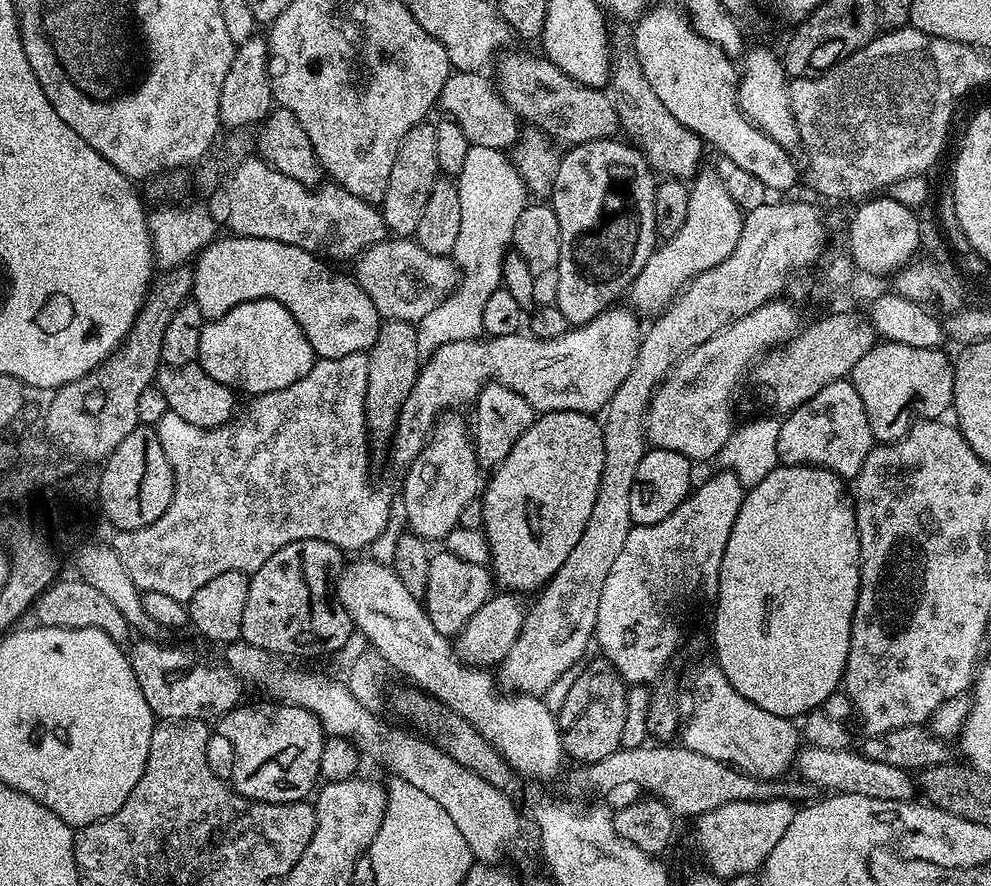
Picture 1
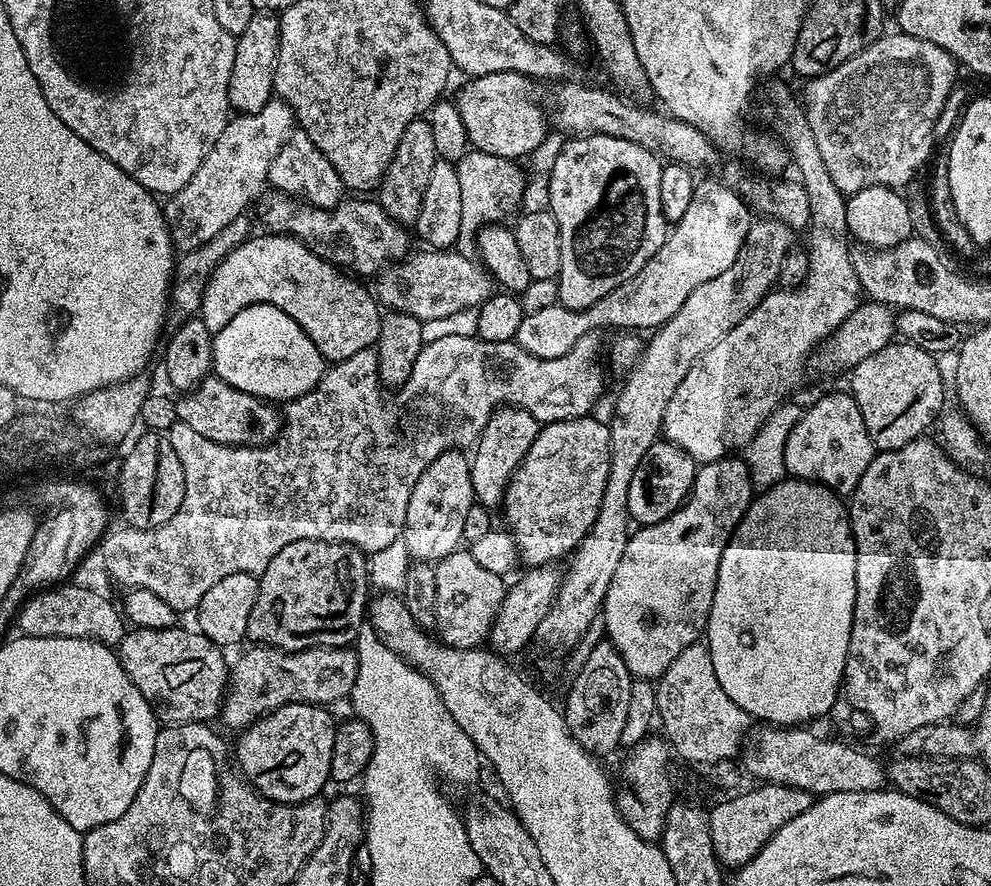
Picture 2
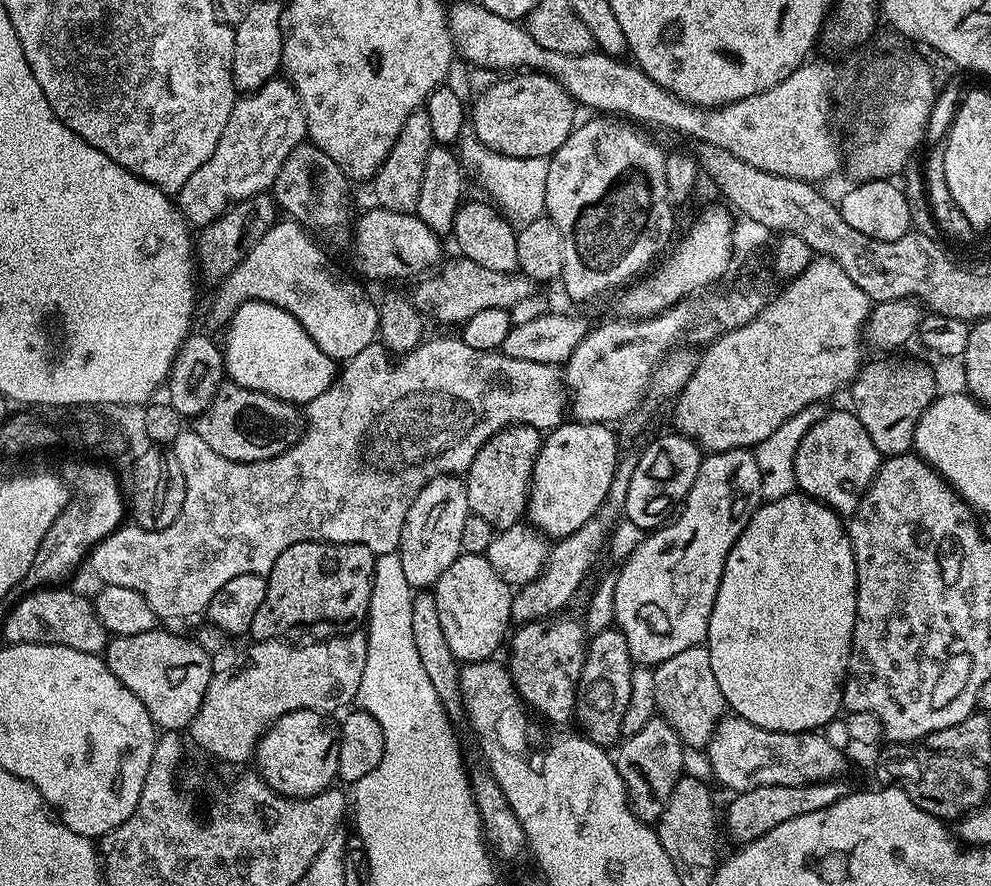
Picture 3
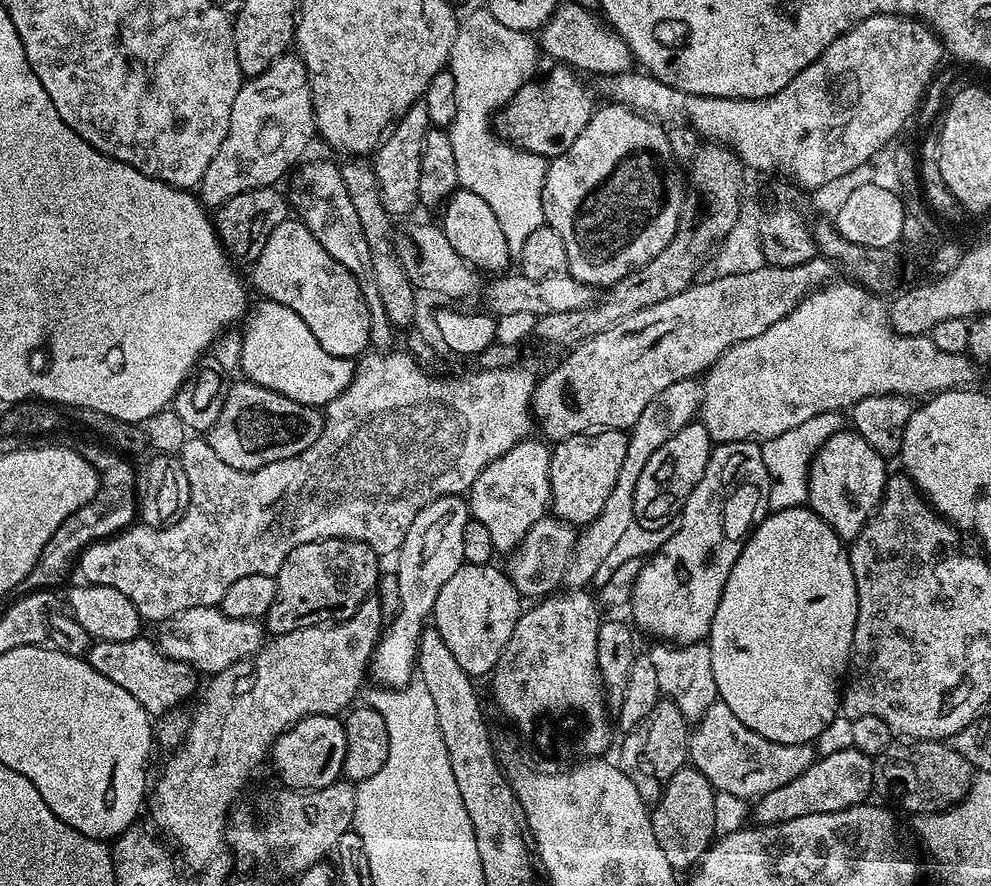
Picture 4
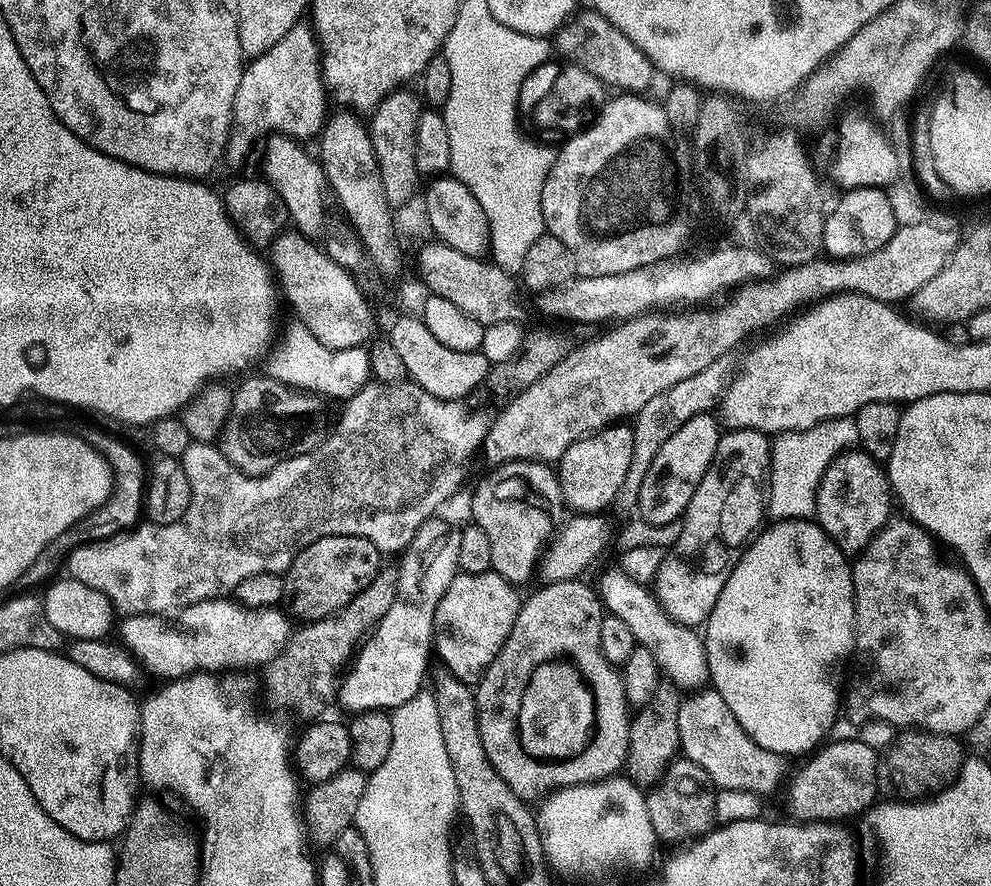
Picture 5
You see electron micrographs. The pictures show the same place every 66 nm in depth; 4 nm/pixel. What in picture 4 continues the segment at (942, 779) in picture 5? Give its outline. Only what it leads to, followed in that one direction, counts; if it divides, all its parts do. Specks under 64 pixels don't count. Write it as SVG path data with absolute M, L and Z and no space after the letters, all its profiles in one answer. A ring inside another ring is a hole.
M912 740L893 742L880 756L875 757L875 783L884 792L892 791L908 812L927 814L955 808L972 786L974 769L962 754L942 740Z

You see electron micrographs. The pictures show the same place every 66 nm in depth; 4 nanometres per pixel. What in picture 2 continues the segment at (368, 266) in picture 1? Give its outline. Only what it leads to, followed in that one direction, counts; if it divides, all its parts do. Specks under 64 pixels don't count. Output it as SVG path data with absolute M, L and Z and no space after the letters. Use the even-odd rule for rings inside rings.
M459 250L420 251L424 252L413 251L403 260L388 265L375 277L374 295L385 309L405 312L423 322L447 318L459 311L479 309L493 295L494 281L488 269L478 262L472 264L471 255Z

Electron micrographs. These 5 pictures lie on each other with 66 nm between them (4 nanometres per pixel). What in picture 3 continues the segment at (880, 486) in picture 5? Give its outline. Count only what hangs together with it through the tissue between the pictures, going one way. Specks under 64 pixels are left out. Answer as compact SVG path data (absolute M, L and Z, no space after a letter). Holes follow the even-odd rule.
M828 412L825 416L823 413L816 424L806 430L794 454L796 487L804 495L833 508L841 518L848 518L858 510L858 502L872 484L881 463L880 451L870 442L870 434L866 434L866 426L858 422L855 412Z

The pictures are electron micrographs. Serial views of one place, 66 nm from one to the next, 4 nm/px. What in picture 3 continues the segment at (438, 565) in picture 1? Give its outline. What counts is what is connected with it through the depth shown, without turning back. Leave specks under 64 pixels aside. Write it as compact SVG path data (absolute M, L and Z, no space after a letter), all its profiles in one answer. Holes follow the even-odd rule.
M463 553L436 580L434 585L438 618L442 622L442 634L446 634L446 646L456 655L457 661L464 664L477 664L483 660L493 659L500 648L500 643L505 643L509 635L512 619L513 585L507 584L499 574L490 566L487 555Z

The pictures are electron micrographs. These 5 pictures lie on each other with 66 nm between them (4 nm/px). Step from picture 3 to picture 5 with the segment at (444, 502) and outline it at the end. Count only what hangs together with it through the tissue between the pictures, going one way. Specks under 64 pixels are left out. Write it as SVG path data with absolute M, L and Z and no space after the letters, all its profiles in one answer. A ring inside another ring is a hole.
M436 518L423 524L404 549L396 573L394 606L390 606L386 618L360 646L354 667L339 685L338 701L349 708L349 713L397 708L402 702L410 702L425 687L428 655L431 657L434 652L434 614L442 594L446 594L446 586L458 574L459 541L459 535L448 532L447 526Z

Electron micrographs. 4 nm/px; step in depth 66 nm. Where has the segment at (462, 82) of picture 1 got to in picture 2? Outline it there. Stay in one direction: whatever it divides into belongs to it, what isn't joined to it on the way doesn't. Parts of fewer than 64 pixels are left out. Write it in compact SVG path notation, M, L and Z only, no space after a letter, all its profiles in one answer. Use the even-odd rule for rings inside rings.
M517 72L474 76L463 81L460 93L454 96L458 114L466 125L469 145L486 154L511 162L519 156L528 156L544 144L550 132L550 120L546 108L536 101L533 81Z

